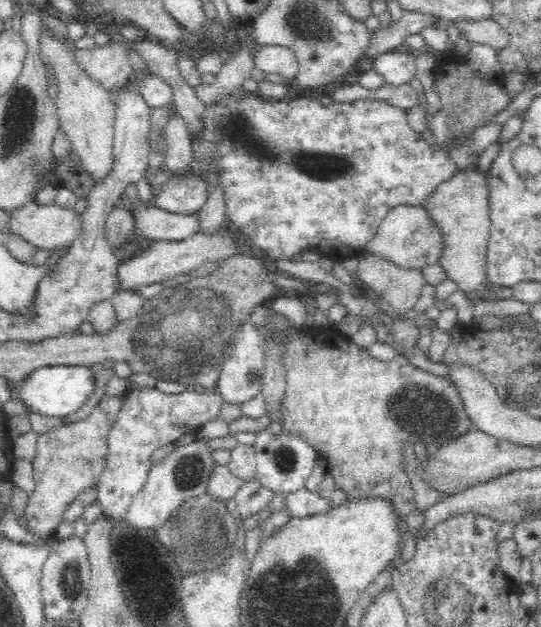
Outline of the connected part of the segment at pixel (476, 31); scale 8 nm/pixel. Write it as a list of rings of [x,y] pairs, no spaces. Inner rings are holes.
[[[493,19],[480,20],[472,23],[461,21],[454,25],[460,26],[473,42],[503,50],[510,41],[510,34],[506,28],[497,24]]]

